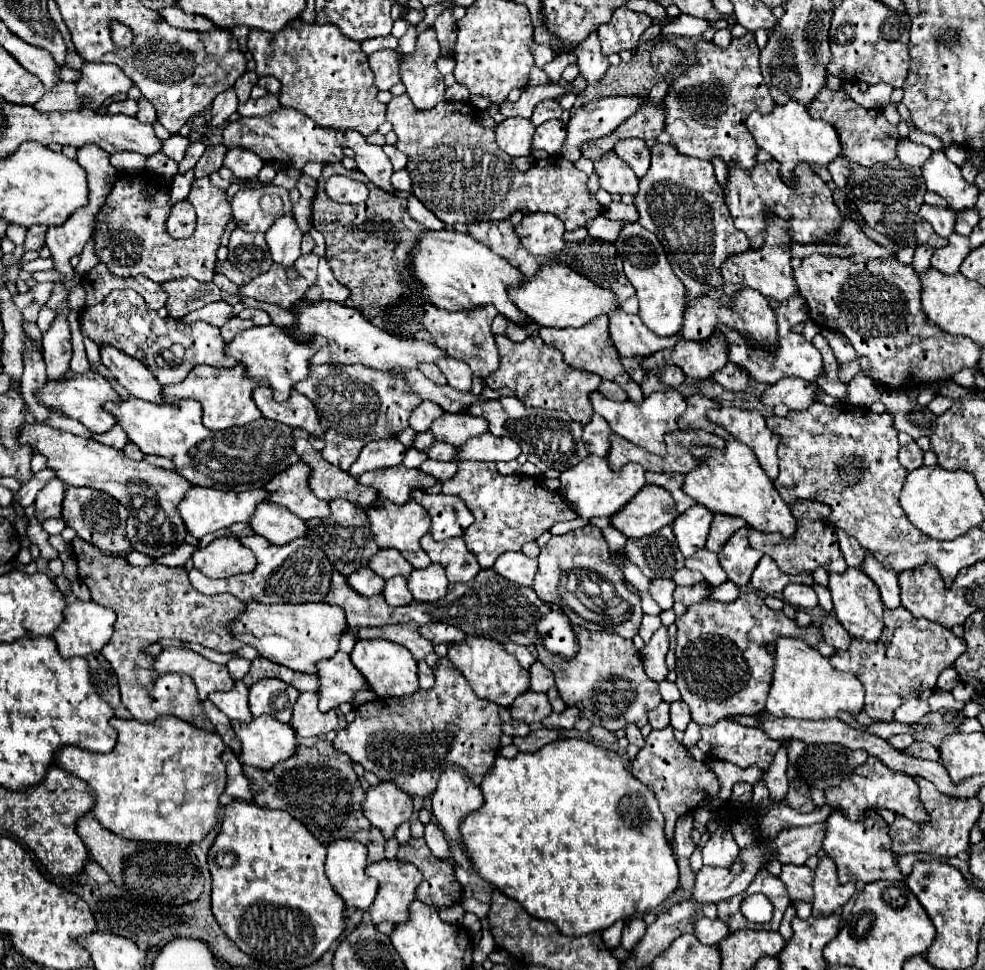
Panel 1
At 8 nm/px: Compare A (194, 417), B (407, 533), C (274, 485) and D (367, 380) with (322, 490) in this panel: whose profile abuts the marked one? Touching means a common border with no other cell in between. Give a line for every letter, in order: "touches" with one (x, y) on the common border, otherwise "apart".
A: touches (293, 445)
B: touches (372, 504)
C: touches (309, 485)
D: touches (331, 463)

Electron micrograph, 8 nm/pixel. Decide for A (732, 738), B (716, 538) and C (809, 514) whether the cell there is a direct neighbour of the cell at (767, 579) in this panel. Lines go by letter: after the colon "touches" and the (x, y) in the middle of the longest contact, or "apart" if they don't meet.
A: apart
B: apart
C: touches (781, 569)

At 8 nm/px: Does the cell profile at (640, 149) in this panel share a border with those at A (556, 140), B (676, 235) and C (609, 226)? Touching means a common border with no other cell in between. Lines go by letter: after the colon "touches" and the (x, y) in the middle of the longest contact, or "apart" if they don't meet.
A: apart
B: touches (649, 164)
C: apart

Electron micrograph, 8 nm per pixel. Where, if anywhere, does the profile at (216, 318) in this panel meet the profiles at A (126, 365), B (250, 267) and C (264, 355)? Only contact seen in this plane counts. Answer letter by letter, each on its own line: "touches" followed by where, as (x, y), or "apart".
A: apart
B: apart
C: apart

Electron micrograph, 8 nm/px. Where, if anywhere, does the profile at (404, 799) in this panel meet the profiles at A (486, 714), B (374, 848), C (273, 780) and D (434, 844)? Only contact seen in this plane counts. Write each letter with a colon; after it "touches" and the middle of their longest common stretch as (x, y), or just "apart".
A: touches (397, 786)
B: touches (379, 830)
C: touches (362, 810)
D: apart

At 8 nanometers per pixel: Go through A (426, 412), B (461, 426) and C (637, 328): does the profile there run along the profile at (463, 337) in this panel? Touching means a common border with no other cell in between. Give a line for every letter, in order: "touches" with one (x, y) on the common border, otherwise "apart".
A: apart
B: apart
C: apart

